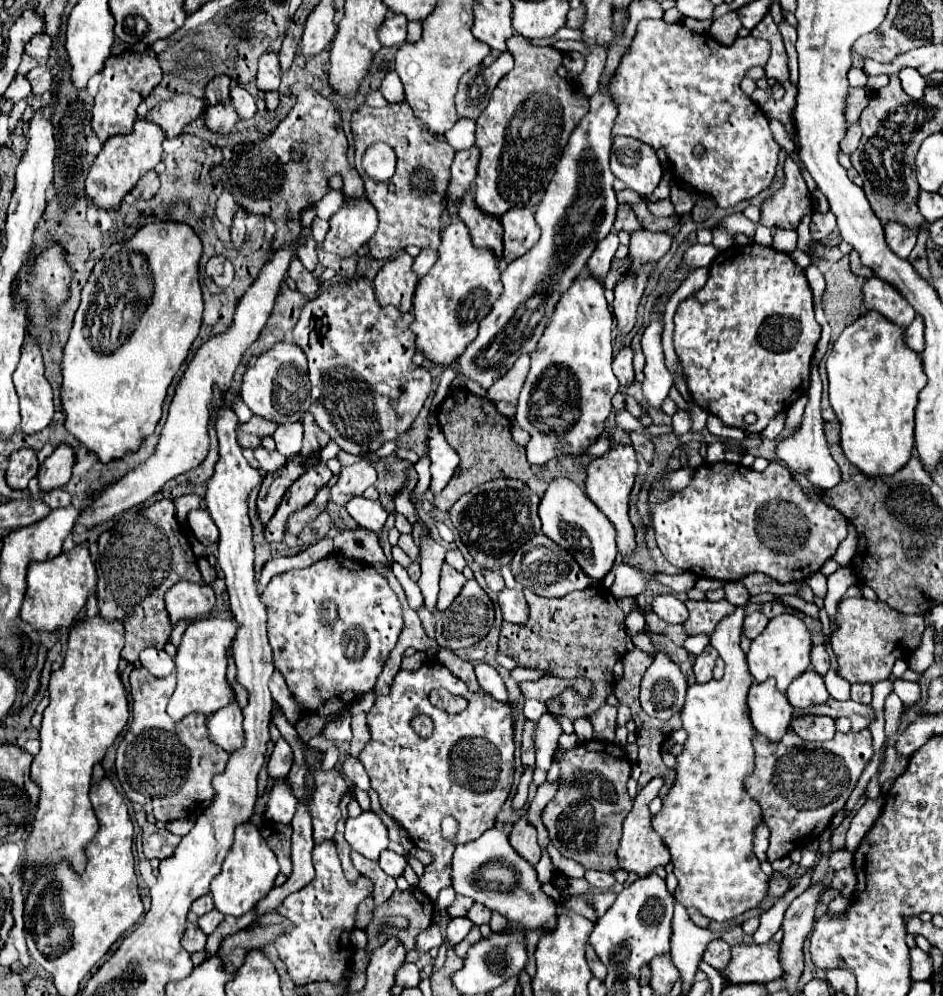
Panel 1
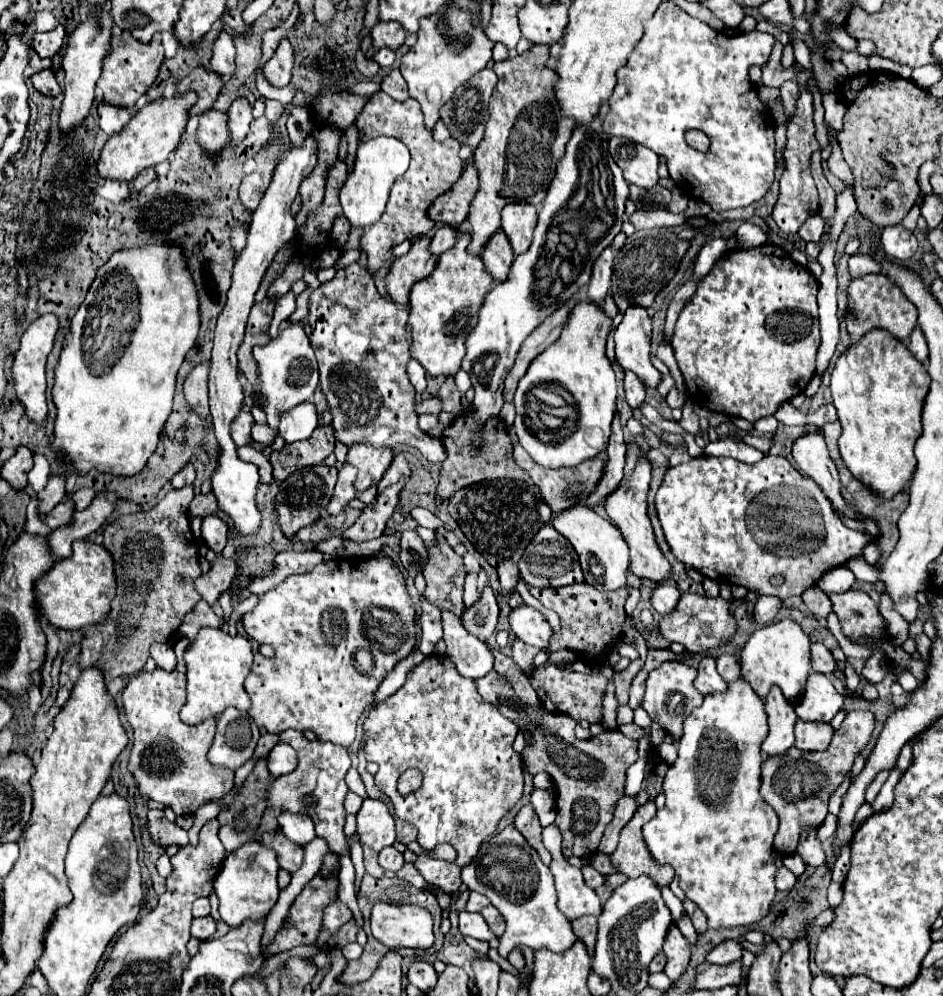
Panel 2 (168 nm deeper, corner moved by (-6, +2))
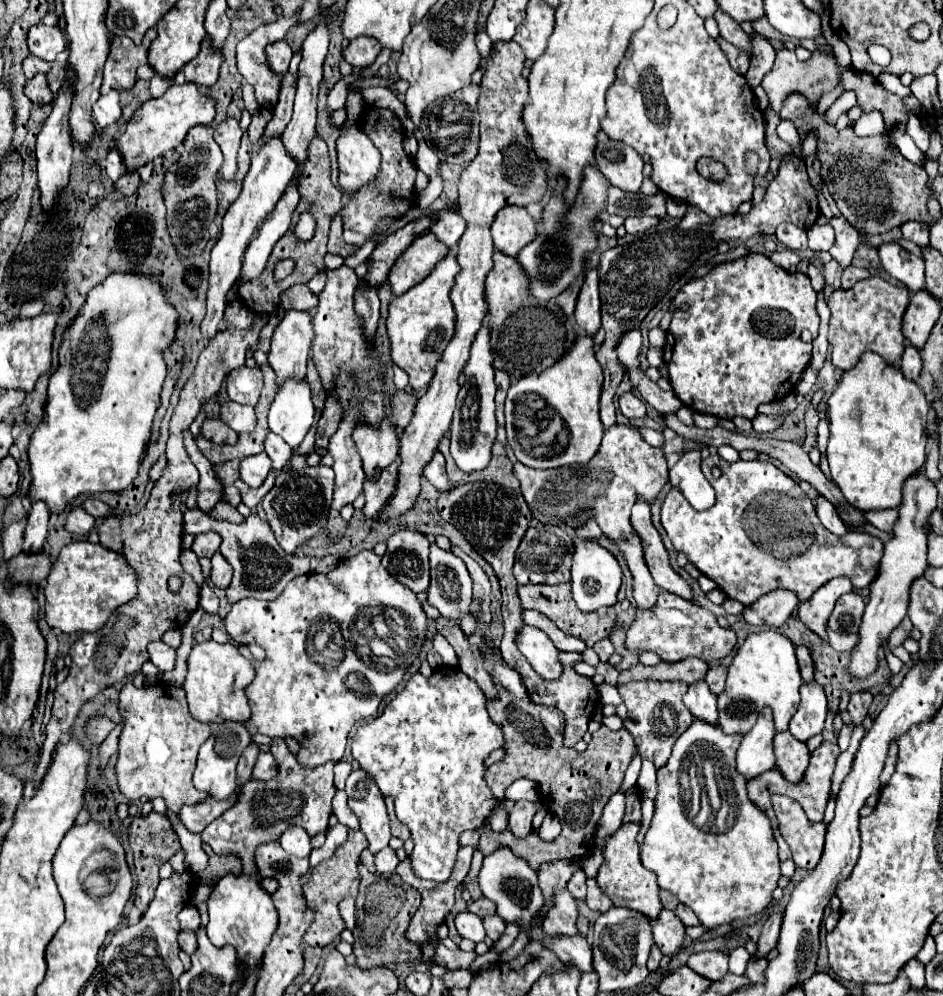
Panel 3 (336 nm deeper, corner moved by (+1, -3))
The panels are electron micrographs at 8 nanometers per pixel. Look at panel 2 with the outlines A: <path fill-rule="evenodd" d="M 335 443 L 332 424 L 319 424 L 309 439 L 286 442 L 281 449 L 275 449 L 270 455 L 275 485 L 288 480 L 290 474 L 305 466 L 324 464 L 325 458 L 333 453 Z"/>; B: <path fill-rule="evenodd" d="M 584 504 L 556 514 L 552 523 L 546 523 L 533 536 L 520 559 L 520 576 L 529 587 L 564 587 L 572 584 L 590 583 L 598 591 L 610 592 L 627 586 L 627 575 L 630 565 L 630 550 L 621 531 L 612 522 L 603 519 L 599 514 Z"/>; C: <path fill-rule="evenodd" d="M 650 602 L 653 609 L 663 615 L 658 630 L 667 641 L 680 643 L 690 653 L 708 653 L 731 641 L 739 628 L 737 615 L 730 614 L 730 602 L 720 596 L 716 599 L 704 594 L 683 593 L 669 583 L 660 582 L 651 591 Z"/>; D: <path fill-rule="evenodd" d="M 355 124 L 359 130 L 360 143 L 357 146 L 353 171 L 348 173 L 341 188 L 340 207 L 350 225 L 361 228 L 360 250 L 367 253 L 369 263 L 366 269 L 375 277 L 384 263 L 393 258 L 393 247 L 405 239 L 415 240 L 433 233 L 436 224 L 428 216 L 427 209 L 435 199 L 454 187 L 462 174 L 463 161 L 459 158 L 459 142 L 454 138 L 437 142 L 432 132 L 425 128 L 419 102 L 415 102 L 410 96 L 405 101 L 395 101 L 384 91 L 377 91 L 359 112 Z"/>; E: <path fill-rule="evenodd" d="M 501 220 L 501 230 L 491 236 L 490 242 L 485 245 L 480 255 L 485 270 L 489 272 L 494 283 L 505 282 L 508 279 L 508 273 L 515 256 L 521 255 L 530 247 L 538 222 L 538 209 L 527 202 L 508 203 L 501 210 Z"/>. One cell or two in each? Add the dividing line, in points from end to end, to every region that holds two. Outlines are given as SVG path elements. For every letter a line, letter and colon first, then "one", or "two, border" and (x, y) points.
A: one
B: two, border (552, 523), (552, 526), (570, 542), (577, 555), (584, 581)
C: two, border (682, 594), (670, 613), (663, 616)
D: two, border (360, 140), (392, 136), (409, 153), (407, 169), (394, 180), (378, 220), (361, 229)
E: two, border (502, 229), (509, 242), (516, 255)

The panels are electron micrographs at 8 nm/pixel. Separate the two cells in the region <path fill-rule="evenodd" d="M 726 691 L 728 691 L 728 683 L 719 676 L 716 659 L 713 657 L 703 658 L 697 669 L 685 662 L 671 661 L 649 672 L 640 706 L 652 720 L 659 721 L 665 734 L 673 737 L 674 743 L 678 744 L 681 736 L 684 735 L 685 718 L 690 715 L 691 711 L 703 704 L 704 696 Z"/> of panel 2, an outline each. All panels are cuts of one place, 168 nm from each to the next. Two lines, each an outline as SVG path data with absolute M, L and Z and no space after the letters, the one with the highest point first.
M708 656L701 660L697 667L694 687L703 696L728 691L728 683L719 676L716 669L716 659Z
M666 662L649 672L645 681L645 692L641 698L641 707L647 715L659 721L660 727L666 735L673 737L674 743L678 744L684 735L684 722L691 711L703 704L704 696L694 687L697 669L685 662Z

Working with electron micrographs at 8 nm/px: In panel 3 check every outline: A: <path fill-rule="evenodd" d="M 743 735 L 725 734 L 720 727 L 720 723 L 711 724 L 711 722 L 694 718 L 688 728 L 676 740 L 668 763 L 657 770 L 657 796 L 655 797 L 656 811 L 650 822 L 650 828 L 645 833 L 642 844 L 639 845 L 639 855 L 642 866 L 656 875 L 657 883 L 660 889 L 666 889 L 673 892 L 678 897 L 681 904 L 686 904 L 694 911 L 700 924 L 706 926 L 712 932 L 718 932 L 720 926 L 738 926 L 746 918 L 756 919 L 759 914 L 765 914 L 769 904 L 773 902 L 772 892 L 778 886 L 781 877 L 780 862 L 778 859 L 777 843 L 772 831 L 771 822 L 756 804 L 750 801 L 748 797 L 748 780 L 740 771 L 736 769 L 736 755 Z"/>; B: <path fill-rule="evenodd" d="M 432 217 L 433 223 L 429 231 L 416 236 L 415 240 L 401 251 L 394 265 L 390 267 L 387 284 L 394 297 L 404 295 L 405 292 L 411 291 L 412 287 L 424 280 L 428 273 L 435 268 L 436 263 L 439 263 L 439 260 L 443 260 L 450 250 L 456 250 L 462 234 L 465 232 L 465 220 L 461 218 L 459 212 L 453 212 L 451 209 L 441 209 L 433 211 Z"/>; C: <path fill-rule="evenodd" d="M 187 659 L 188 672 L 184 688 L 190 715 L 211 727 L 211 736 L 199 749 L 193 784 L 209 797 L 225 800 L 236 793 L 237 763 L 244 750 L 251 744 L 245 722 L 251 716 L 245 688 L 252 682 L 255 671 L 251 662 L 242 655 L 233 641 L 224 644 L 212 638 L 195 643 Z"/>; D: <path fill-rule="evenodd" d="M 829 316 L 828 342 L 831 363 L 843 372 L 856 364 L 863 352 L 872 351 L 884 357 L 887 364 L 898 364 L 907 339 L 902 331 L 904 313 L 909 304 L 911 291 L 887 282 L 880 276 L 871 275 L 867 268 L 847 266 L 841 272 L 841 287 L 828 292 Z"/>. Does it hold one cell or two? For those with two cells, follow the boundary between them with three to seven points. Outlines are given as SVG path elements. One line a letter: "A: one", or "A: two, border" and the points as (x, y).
A: one
B: two, border (429, 231), (439, 240), (450, 249)
C: two, border (244, 723), (242, 721), (224, 719), (213, 722), (210, 725)
D: two, border (870, 275), (856, 281), (850, 287), (841, 287)

